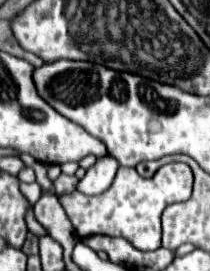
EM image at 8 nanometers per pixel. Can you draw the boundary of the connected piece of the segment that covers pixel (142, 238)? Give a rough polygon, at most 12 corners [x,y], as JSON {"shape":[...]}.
{"shape":[[186,163],[120,167],[98,197],[60,197],[76,235],[160,247],[166,205],[192,195]]}

